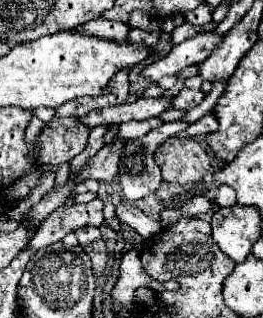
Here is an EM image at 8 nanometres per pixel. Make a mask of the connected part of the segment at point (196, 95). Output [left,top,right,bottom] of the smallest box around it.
[175,87,205,111]

